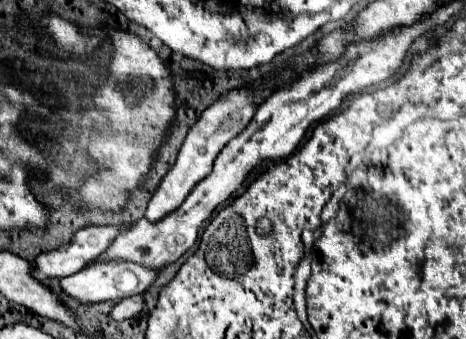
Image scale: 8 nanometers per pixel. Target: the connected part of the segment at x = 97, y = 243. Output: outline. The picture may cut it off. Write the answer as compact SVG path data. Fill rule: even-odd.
M88 226L76 232L68 246L60 246L52 252L36 256L32 264L32 278L48 282L52 278L66 278L80 272L88 260L96 258L98 252L112 242L112 236L128 230L128 226Z

